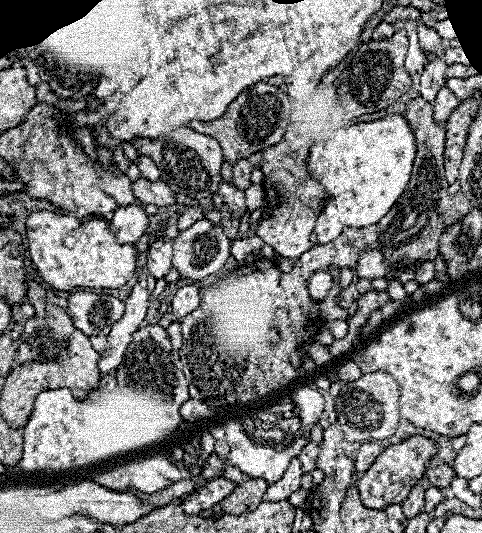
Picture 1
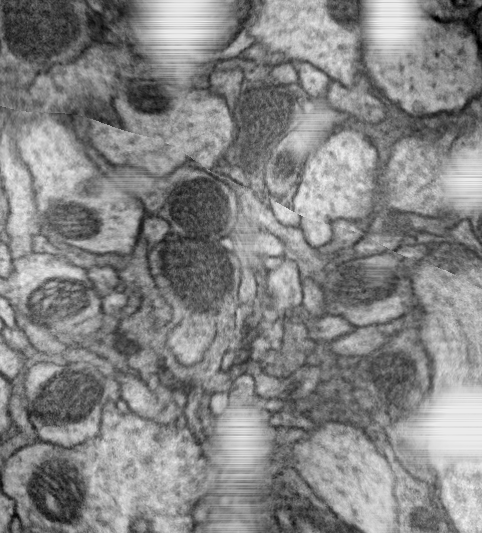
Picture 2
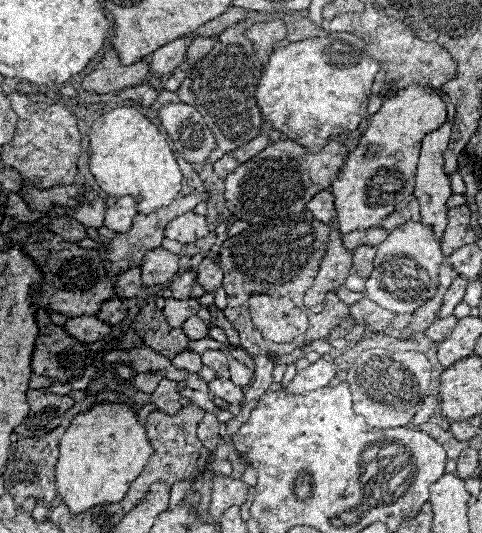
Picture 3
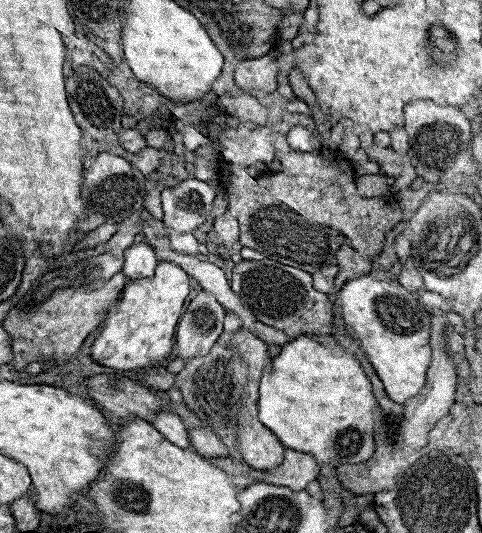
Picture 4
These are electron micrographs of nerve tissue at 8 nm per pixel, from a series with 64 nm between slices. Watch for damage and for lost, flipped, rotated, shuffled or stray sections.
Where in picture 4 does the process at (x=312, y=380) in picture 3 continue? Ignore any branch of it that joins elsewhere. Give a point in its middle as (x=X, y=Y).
(x=392, y=164)

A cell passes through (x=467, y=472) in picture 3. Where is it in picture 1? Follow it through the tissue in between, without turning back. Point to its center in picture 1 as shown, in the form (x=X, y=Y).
(x=441, y=477)

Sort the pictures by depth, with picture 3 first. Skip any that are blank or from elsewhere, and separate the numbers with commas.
3, 2, 4, 1

